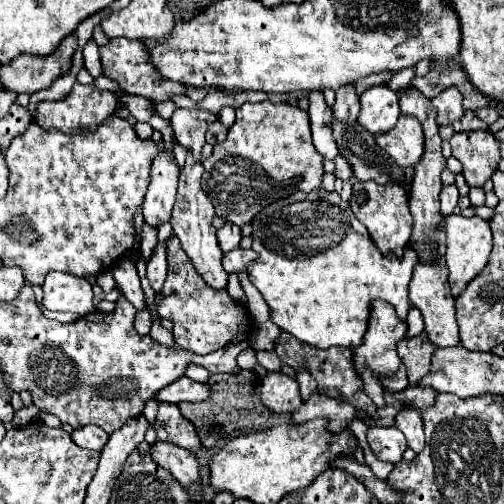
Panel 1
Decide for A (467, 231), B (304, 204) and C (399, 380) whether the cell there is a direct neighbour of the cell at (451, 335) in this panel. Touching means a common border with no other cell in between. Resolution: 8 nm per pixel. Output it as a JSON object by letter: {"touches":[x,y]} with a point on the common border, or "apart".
{"A":{"touches":[444,263]},"B":{"touches":[409,283]},"C":"apart"}

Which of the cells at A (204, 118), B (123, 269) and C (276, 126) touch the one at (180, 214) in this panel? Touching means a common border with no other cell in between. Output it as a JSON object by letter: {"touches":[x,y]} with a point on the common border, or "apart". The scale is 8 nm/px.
{"A":{"touches":[194,158]},"B":"apart","C":{"touches":[203,189]}}

